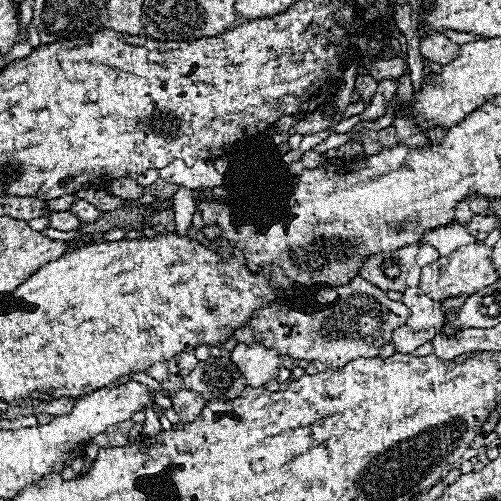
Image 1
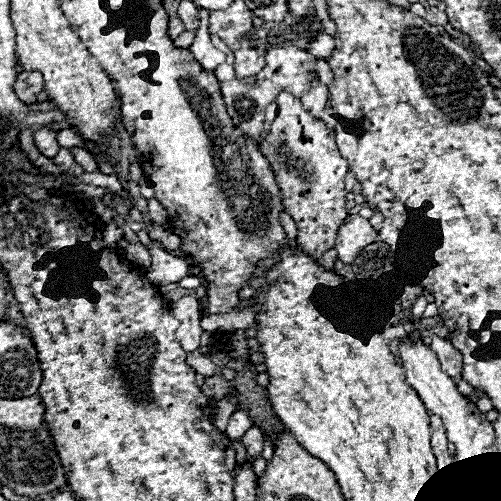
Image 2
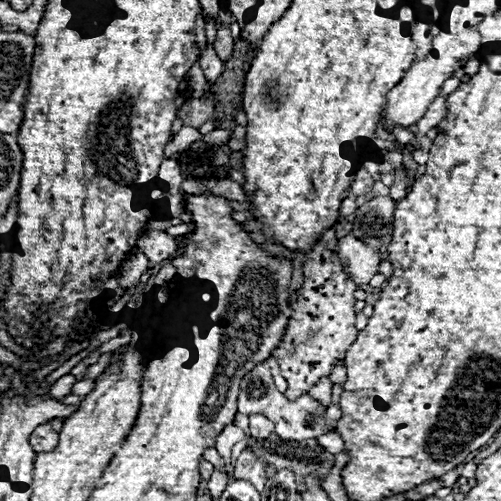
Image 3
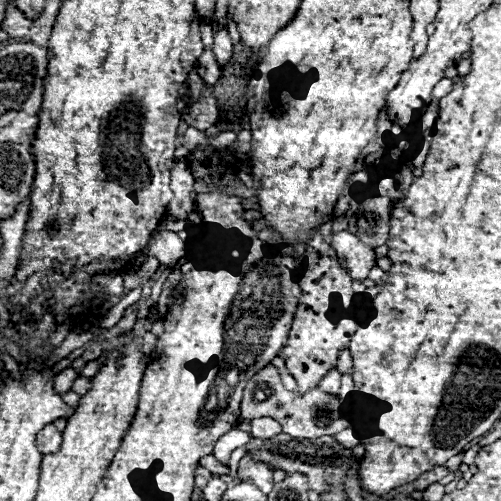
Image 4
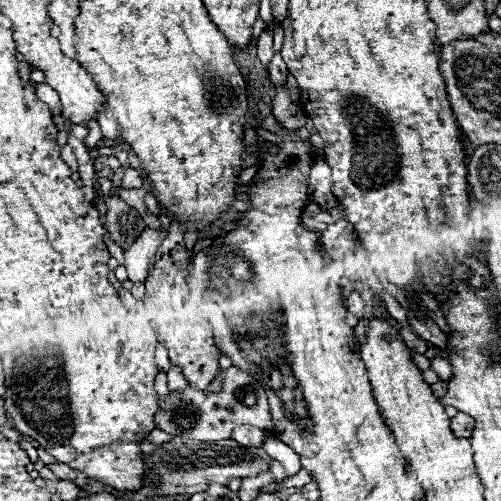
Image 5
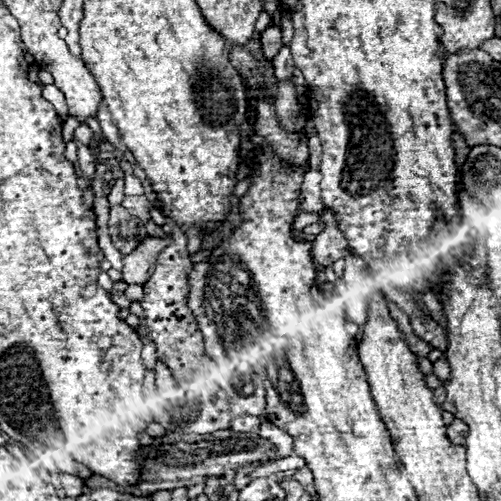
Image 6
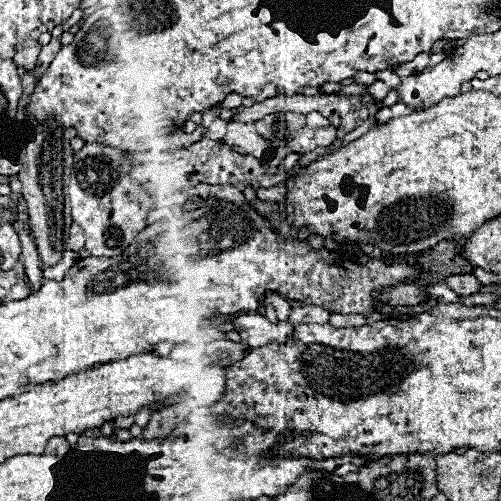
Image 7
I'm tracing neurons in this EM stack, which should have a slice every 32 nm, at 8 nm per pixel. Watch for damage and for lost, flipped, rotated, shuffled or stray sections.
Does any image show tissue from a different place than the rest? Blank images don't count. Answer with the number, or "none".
none

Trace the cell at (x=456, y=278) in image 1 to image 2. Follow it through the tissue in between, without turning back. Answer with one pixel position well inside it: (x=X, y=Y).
(x=233, y=25)

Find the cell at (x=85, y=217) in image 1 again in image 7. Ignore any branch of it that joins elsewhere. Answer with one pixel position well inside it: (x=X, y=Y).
(x=442, y=294)

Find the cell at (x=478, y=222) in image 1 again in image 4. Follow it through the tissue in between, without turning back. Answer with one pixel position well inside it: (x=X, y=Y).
(x=212, y=492)

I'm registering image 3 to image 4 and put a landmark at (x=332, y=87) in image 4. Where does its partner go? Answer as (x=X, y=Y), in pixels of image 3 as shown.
(x=326, y=80)

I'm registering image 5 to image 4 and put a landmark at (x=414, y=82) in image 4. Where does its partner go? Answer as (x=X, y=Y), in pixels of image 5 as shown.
(x=74, y=85)

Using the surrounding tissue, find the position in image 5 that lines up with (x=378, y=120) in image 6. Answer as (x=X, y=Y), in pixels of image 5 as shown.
(x=378, y=118)

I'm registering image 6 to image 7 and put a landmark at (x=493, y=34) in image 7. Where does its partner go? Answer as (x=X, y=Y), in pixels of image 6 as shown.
(x=20, y=23)

